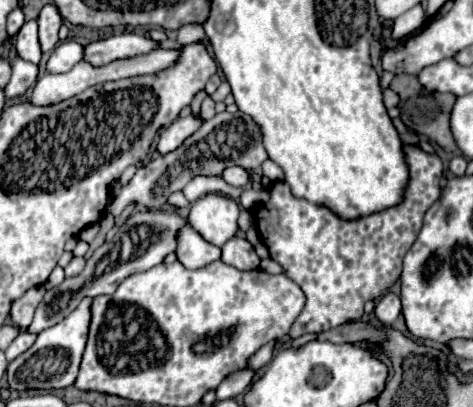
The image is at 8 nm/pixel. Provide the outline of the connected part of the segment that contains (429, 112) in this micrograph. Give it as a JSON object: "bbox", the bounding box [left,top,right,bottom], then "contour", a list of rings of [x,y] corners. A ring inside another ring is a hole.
{"bbox":[390,76,456,152],"contour":[[[394,76],[390,82],[390,88],[398,92],[400,96],[400,118],[406,126],[410,126],[414,132],[428,136],[432,142],[436,142],[446,152],[456,152],[456,142],[450,132],[450,112],[454,106],[456,96],[454,94],[440,94],[440,92],[426,92],[416,78],[404,80],[404,76]]]}

